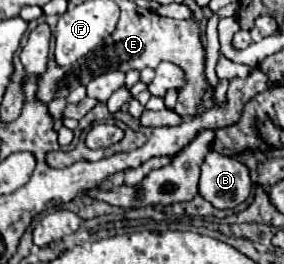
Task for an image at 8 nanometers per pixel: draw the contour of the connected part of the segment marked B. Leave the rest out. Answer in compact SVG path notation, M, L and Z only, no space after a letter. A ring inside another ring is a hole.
M209 152L201 168L199 194L217 210L227 210L243 204L253 190L249 168L229 156Z

